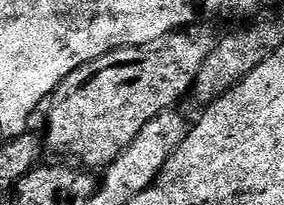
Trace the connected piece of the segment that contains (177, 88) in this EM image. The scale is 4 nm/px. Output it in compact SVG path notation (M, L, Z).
M200 25L167 34L150 46L123 46L106 56L98 56L98 60L90 60L74 68L74 72L70 72L70 76L58 84L46 106L48 131L42 134L42 142L47 152L61 154L88 172L103 171L105 166L118 160L118 156L130 148L130 140L134 140L134 136L138 136L138 132L142 132L142 128L146 128L154 116L173 109L177 105L176 101L191 91L206 56L210 56L218 41L217 35L212 35Z

